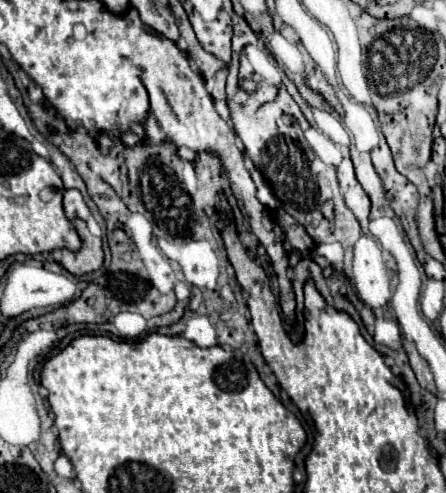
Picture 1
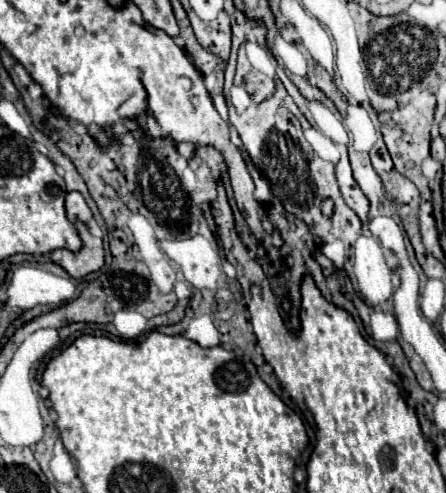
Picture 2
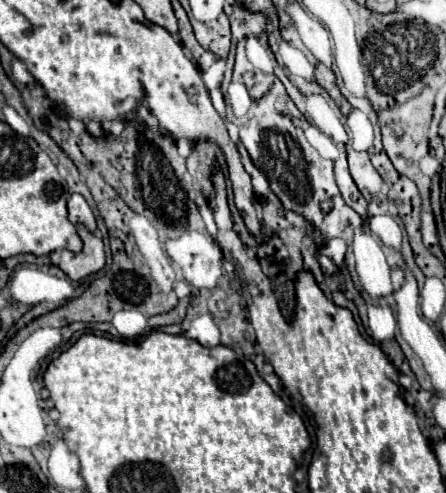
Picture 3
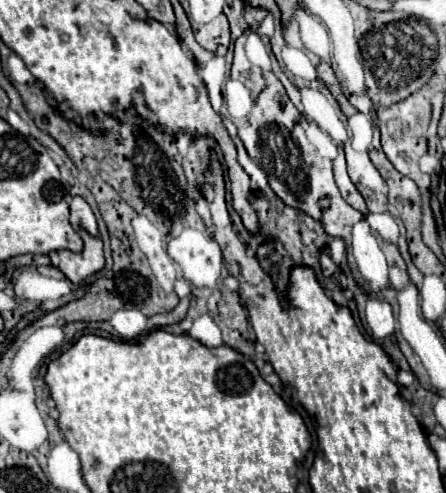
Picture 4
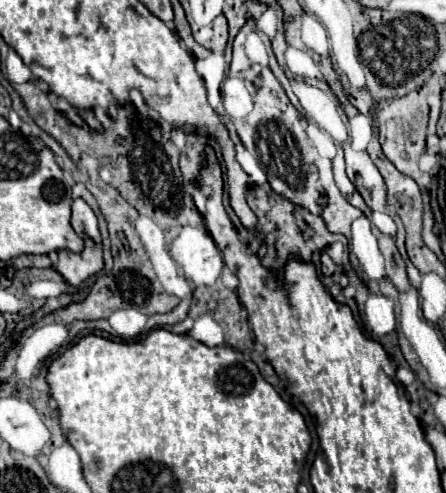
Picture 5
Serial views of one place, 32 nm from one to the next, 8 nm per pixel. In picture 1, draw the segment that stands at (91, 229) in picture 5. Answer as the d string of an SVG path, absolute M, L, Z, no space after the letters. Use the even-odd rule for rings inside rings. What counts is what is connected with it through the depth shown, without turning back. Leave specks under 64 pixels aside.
M70 188L70 190L64 192L62 206L64 206L64 212L66 212L68 220L74 220L74 218L88 220L88 218L90 218L90 210L88 210L88 206L84 204L82 194L80 194L78 190L74 190L74 188Z

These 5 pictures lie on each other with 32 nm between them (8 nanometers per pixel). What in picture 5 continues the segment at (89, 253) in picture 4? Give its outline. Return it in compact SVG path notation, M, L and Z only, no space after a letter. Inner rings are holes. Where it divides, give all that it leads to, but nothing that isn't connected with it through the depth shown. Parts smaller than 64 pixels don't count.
M84 236L84 250L80 254L74 254L70 250L58 252L58 264L56 270L64 276L64 280L72 286L80 286L86 278L94 276L104 268L102 258L102 244L94 242L92 238Z

